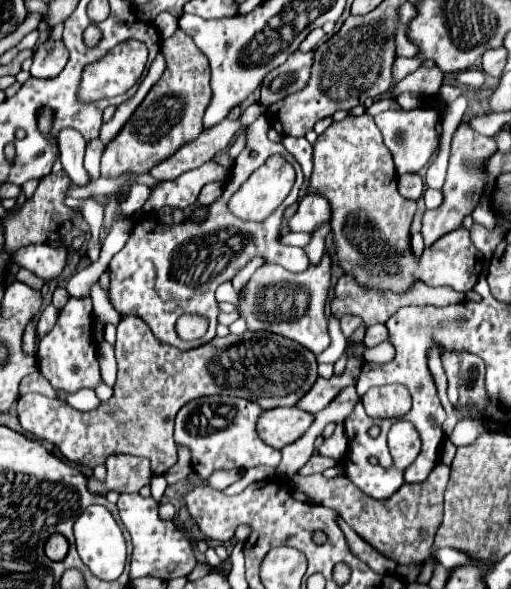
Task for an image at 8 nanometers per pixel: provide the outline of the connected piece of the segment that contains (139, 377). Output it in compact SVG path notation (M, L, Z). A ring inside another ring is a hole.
M136 315L122 317L122 321L118 323L116 361L118 361L118 379L110 401L100 403L100 407L90 413L82 413L72 409L68 403L60 399L48 399L40 393L28 393L18 399L18 419L22 423L22 429L36 439L46 439L54 443L66 459L90 469L104 463L110 453L130 453L148 457L154 473L166 473L178 461L172 433L174 433L174 417L184 403L206 395L232 395L256 401L262 409L292 407L308 393L308 389L312 389L312 385L318 379L314 353L282 335L268 331L246 331L244 335L214 337L208 345L188 351L178 351L156 343L148 325Z

